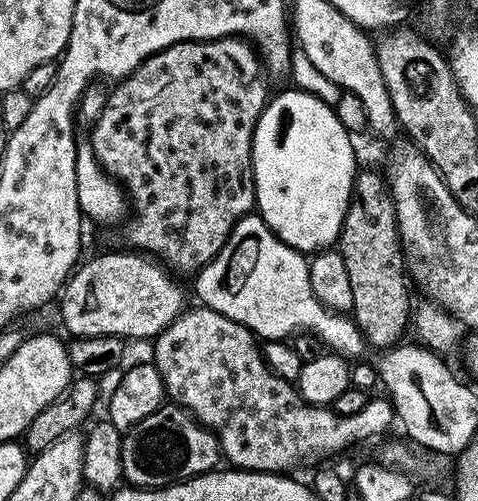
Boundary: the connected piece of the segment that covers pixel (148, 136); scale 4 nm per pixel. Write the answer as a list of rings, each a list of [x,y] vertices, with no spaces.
[[[226,36],[223,40],[187,40],[183,44],[169,46],[138,64],[125,79],[118,81],[110,89],[105,110],[101,110],[101,118],[97,118],[95,127],[90,129],[89,147],[103,171],[118,181],[126,193],[131,213],[125,227],[127,226],[127,240],[131,243],[128,245],[132,249],[158,258],[172,273],[195,274],[222,250],[234,224],[256,207],[255,182],[251,174],[251,143],[257,122],[269,99],[269,91],[263,85],[263,80],[265,81],[265,72],[254,47],[242,38]]]

